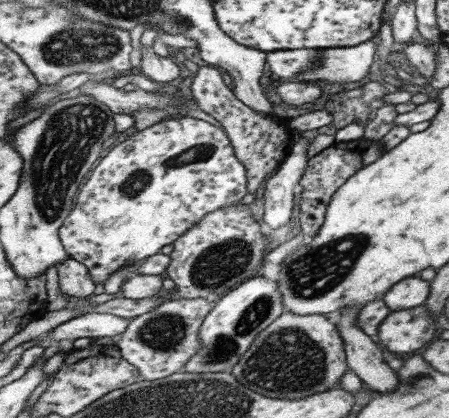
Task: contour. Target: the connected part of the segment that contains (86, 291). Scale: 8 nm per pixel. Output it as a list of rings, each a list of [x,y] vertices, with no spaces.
[[[68,258],[56,265],[58,286],[68,296],[88,298],[93,294],[93,281],[81,262]]]

